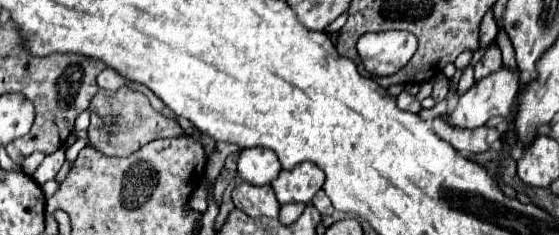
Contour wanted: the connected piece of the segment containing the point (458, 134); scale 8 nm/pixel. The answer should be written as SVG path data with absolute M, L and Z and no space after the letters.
M439 115L431 121L433 131L447 143L451 143L461 153L483 153L487 151L495 141L501 139L501 133L497 129L489 127L477 127L477 129L463 129L463 127L451 127L447 115Z

